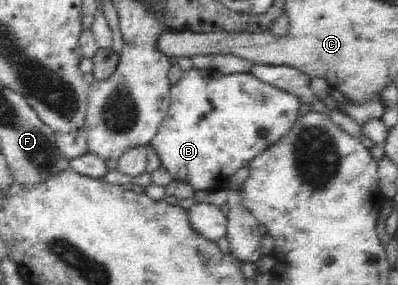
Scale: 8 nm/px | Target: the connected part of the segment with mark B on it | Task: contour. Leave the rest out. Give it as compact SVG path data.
M215 67L210 69L196 69L191 68L185 70L182 76L171 86L171 99L168 112L160 124L160 129L157 135L149 140L148 143L155 149L155 153L159 156L160 166L170 173L174 180L180 180L181 182L189 183L196 190L216 189L223 187L225 182L228 181L230 175L233 175L237 169L251 163L256 155L264 152L270 145L273 145L276 141L279 141L287 132L291 131L297 121L299 121L299 106L301 100L297 96L291 93L287 93L285 90L273 87L264 81L259 80L250 71L243 73L231 73L222 74Z

